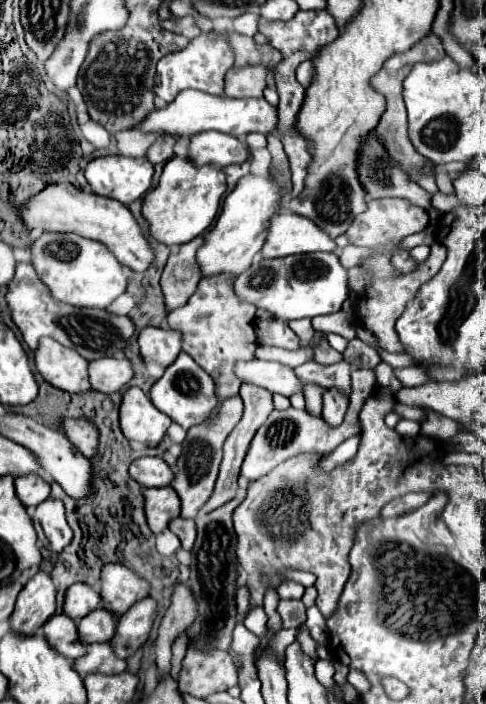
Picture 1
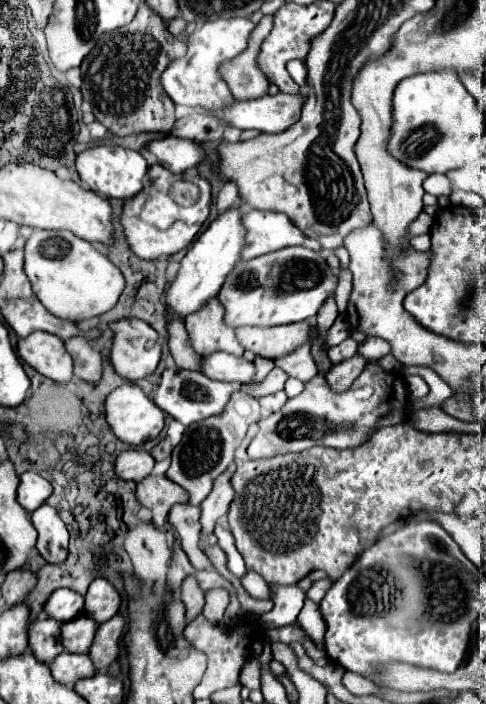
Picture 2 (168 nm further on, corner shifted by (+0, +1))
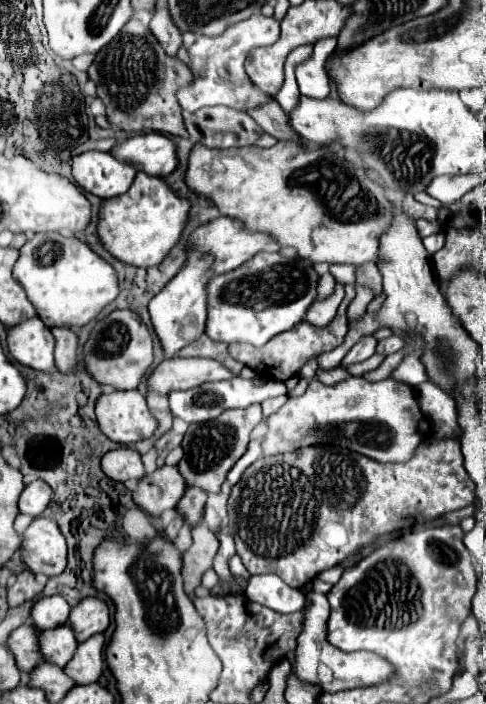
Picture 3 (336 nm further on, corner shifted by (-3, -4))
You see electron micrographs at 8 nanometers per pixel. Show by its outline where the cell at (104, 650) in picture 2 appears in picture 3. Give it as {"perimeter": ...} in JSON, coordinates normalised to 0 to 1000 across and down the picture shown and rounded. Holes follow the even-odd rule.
{"perimeter":[[[195,901],[191,906],[167,912],[158,920],[163,923],[158,923],[154,935],[138,940],[134,955],[158,972],[200,969],[208,960],[208,952],[212,952],[212,920],[216,920],[212,901]]]}

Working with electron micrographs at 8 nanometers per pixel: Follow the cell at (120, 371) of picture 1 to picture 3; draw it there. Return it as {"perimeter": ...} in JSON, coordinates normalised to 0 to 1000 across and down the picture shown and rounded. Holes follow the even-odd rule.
{"perimeter":[[[105,466],[109,477],[113,477],[113,520],[126,528],[146,528],[154,523],[154,517],[163,514],[158,506],[158,477],[150,469],[142,466]]]}

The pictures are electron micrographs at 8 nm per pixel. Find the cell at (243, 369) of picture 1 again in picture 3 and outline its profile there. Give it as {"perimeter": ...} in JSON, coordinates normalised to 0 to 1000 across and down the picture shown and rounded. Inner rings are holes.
{"perimeter":[[[356,506],[311,526],[302,537],[302,554],[323,560],[348,560],[356,554],[389,554],[422,543],[467,537],[479,537],[479,531],[447,511]]]}

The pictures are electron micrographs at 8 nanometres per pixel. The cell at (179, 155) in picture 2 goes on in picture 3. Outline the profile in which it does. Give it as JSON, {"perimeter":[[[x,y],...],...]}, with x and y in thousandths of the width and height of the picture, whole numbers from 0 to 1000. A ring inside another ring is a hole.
{"perimeter":[[[323,188],[282,190],[249,205],[237,205],[228,219],[241,227],[265,230],[274,239],[302,244],[307,250],[344,250],[364,236],[356,202]]]}

